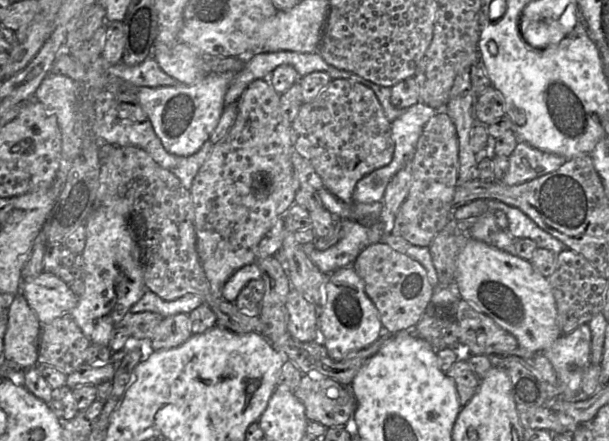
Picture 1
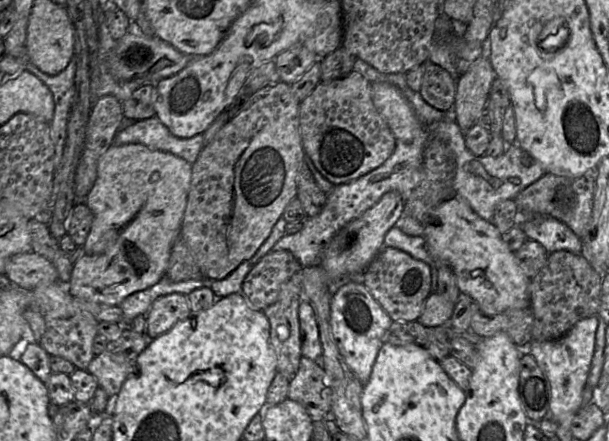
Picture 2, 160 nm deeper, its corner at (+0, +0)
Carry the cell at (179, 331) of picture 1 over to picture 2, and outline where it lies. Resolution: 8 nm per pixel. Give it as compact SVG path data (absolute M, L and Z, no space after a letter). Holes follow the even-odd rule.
M181 293L160 296L146 314L147 334L151 339L156 339L190 315L188 296Z

